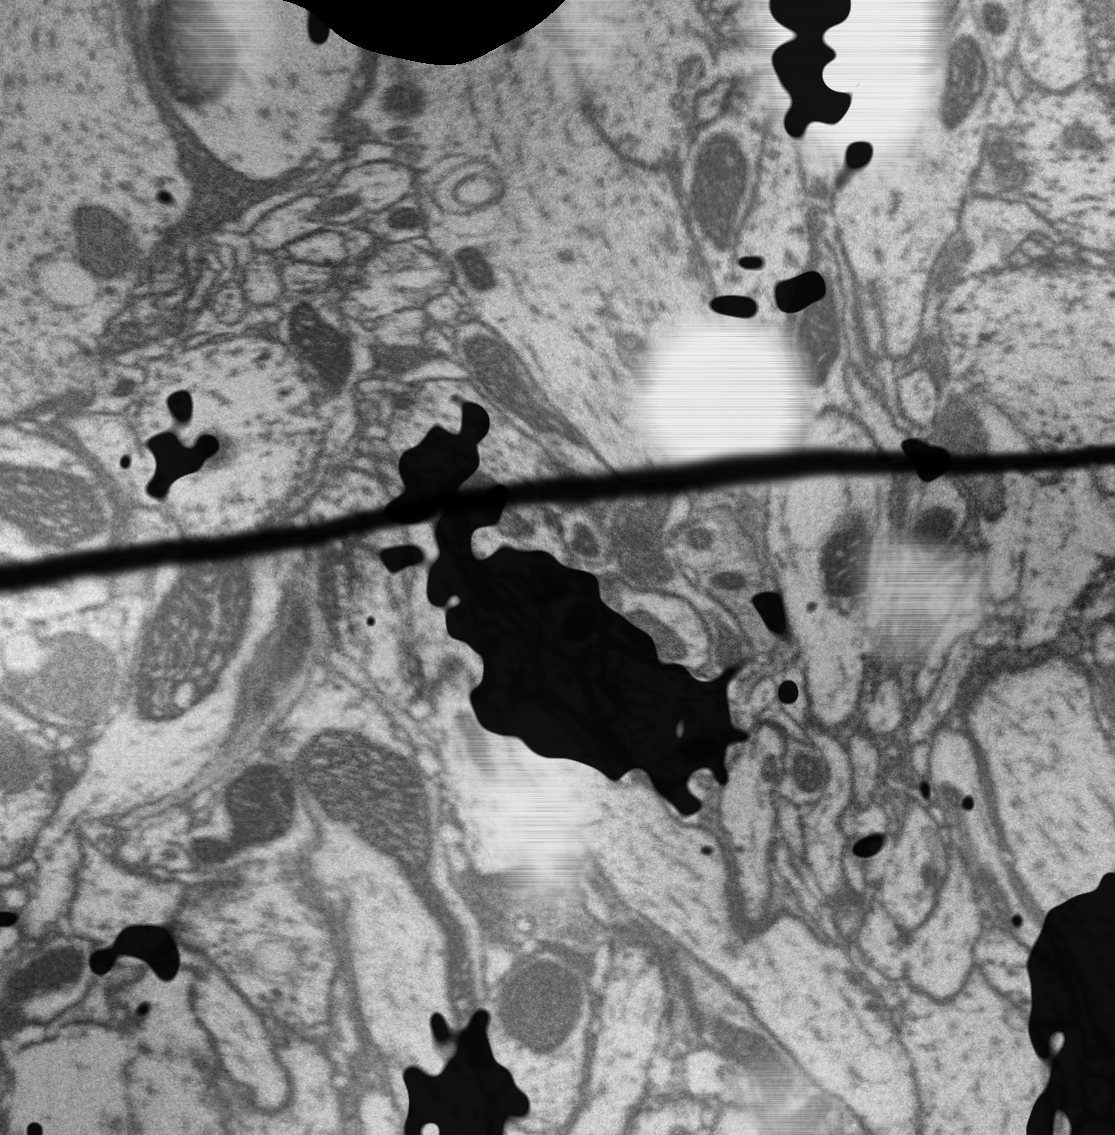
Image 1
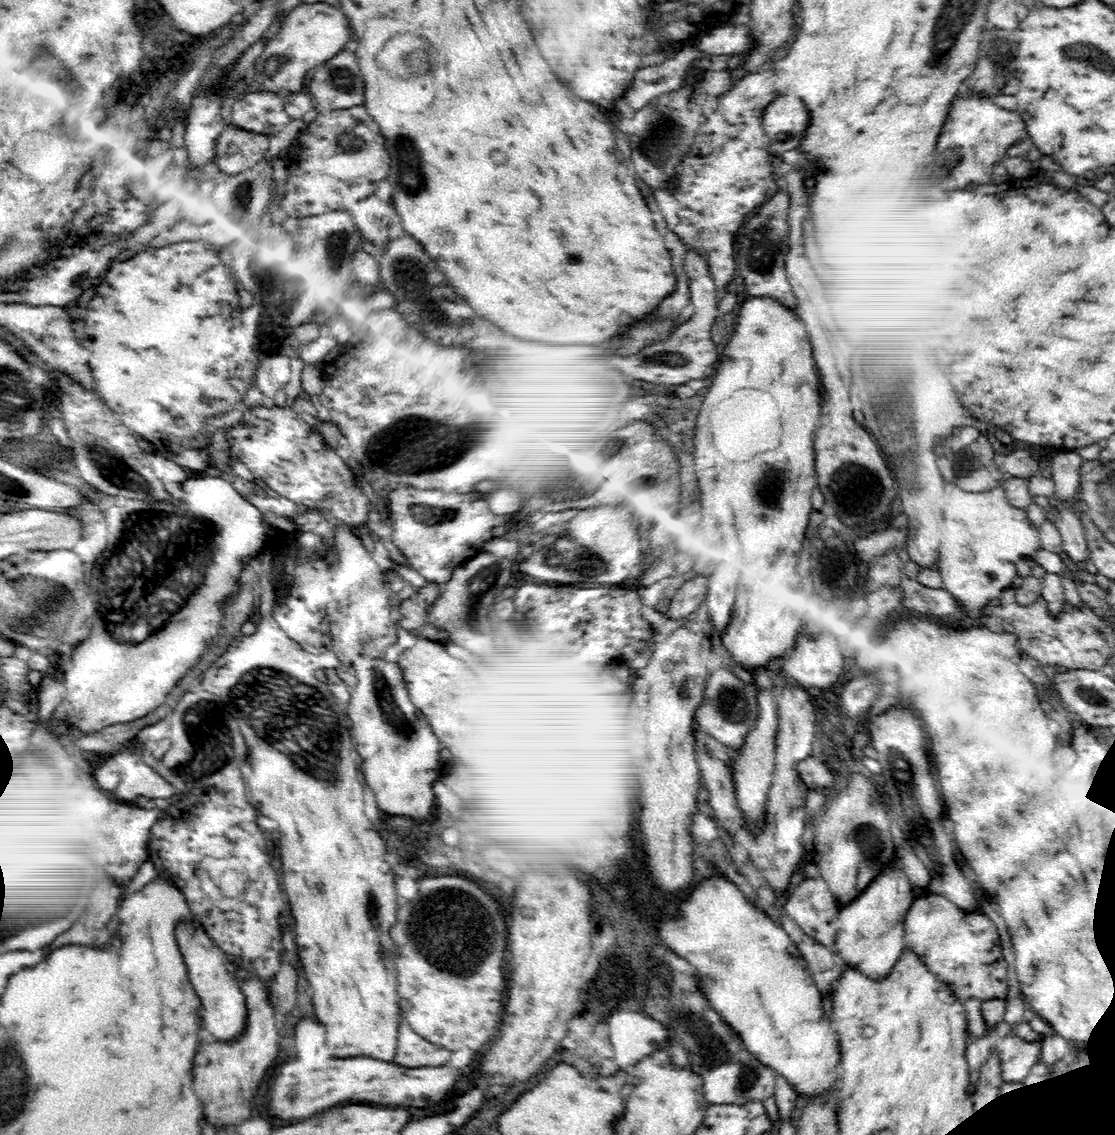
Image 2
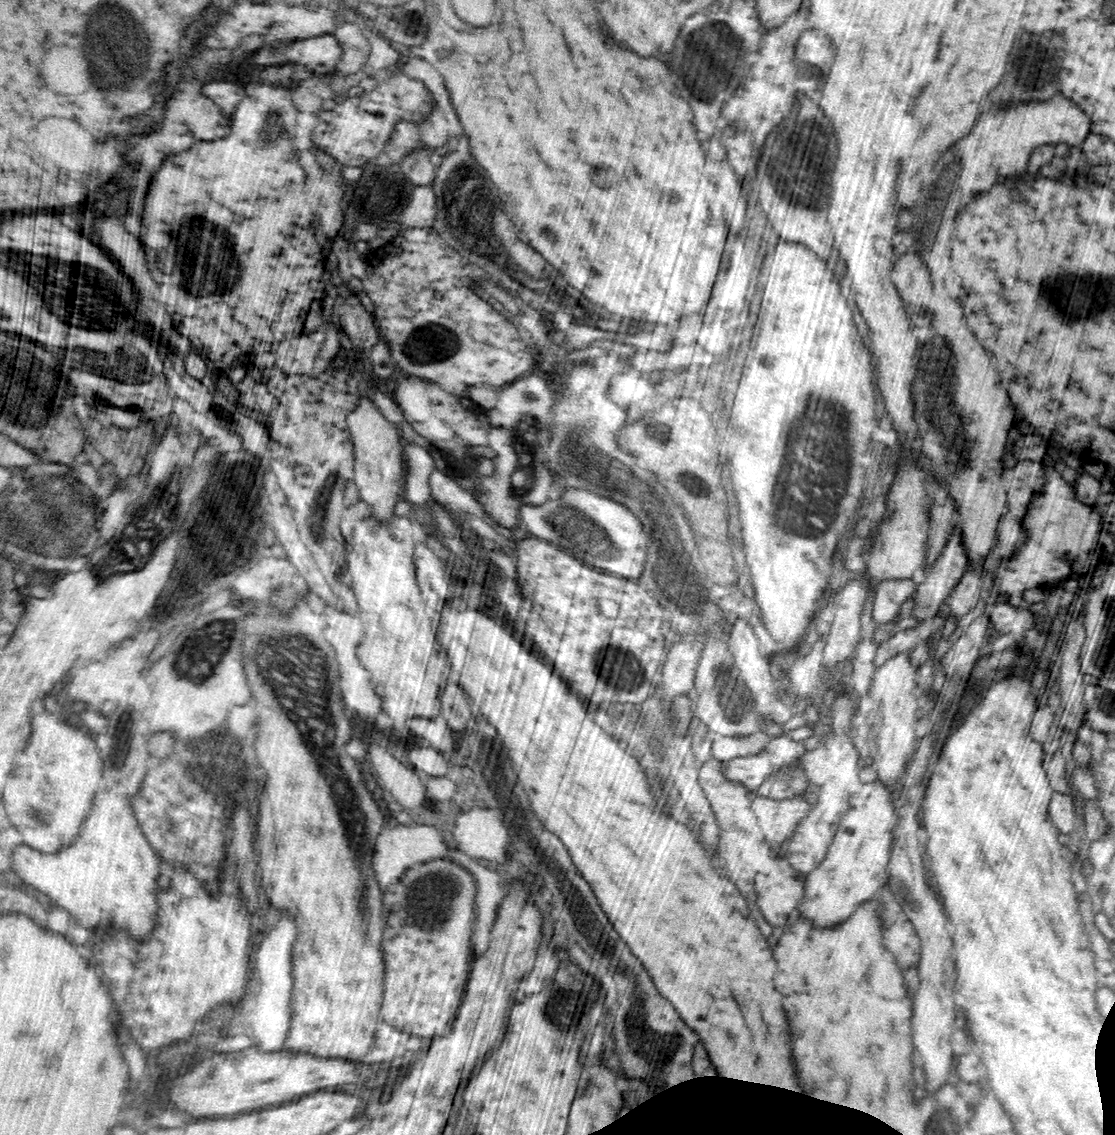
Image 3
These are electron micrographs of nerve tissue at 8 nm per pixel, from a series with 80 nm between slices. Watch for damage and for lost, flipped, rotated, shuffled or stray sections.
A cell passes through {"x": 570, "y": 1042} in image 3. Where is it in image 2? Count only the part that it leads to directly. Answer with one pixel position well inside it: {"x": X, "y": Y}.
{"x": 563, "y": 1132}

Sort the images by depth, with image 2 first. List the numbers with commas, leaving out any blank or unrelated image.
2, 1, 3

